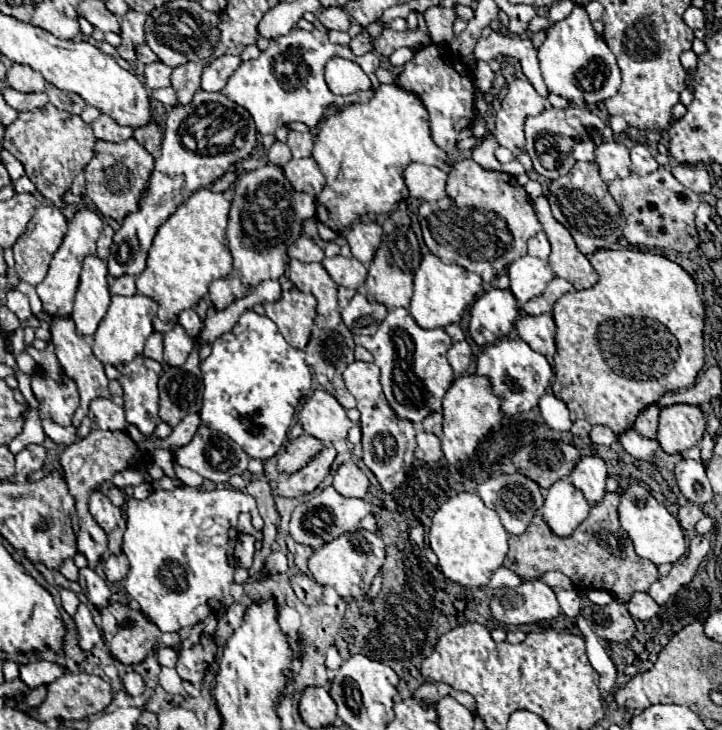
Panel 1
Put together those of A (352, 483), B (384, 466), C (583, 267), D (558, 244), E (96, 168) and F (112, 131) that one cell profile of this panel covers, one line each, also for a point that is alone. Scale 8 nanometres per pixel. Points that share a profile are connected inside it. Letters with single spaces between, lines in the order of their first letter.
A
B
C D
E
F

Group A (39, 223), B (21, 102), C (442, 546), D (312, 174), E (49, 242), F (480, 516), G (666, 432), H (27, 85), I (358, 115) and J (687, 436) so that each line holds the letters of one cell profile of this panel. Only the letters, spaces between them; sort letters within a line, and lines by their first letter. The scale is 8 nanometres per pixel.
A E
B
C F
D
G J
H
I

